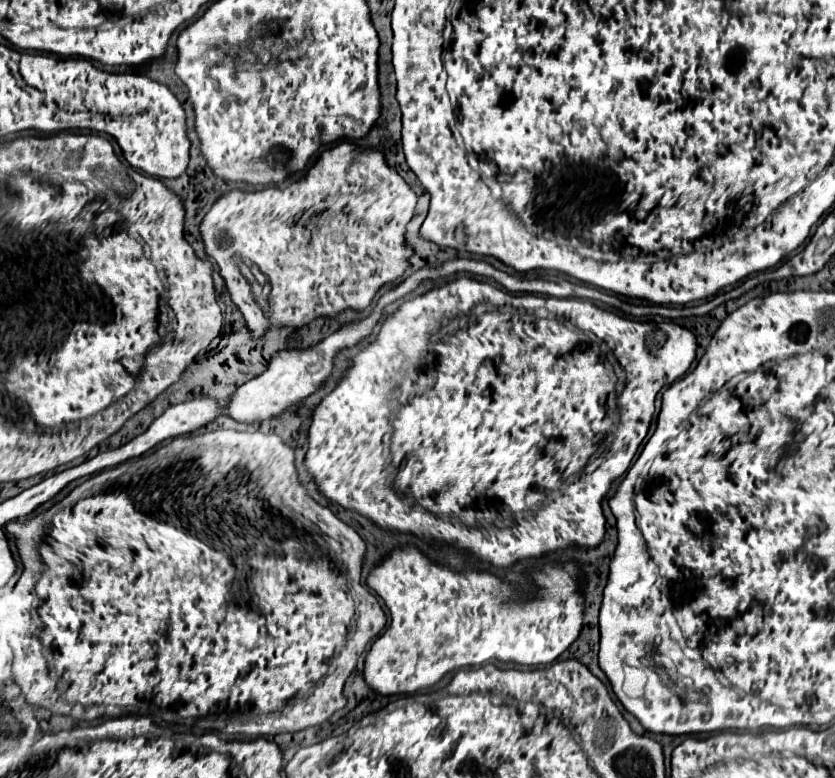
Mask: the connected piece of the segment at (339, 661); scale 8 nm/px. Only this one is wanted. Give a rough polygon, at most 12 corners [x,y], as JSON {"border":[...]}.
{"border":[[276,434],[10,522],[14,680],[296,734],[386,625]]}

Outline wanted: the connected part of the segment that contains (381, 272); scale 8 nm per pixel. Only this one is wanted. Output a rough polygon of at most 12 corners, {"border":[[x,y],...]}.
{"border":[[340,142],[202,220],[254,336],[366,308],[416,194]]}

